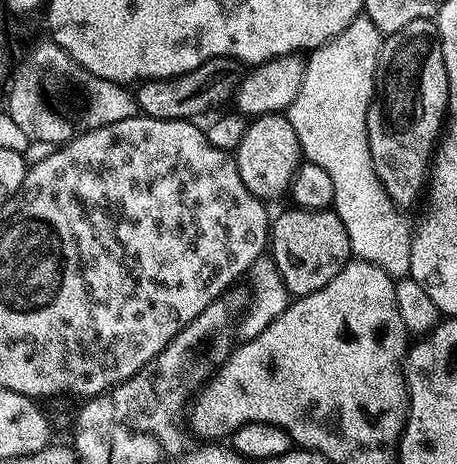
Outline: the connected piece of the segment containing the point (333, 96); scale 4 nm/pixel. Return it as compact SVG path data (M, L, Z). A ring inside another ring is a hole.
M361 16L338 32L338 36L316 47L307 55L302 88L288 105L286 117L290 120L290 128L294 128L294 136L298 136L300 141L301 155L307 161L318 164L318 168L326 168L326 172L330 172L330 181L334 183L332 206L342 224L346 224L346 236L350 236L353 255L359 261L382 268L382 272L389 274L393 280L399 280L410 275L413 227L410 222L408 226L404 219L405 211L388 195L376 174L366 128L366 116L376 90L376 58L380 54L381 41L380 29L368 17Z

